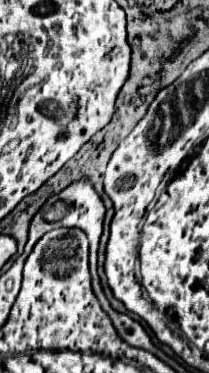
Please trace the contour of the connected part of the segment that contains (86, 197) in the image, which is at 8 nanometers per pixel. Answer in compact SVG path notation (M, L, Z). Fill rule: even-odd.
M90 182L70 184L66 190L52 196L40 208L40 212L34 216L32 222L36 224L32 224L30 238L42 238L48 230L58 228L58 226L72 226L72 228L84 230L90 240L90 272L96 274L96 250L98 250L98 240L100 240L102 224L104 224L104 204ZM58 200L62 200L68 206L68 214L60 222L46 222L44 212Z

